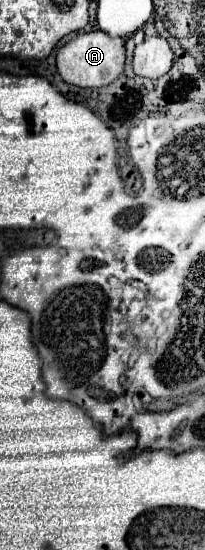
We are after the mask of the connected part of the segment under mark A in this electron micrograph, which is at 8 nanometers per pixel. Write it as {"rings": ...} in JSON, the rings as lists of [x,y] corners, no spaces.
{"rings":[[[102,30],[78,34],[56,52],[56,68],[66,84],[80,88],[102,88],[112,84],[124,70],[124,38],[112,38]]]}

